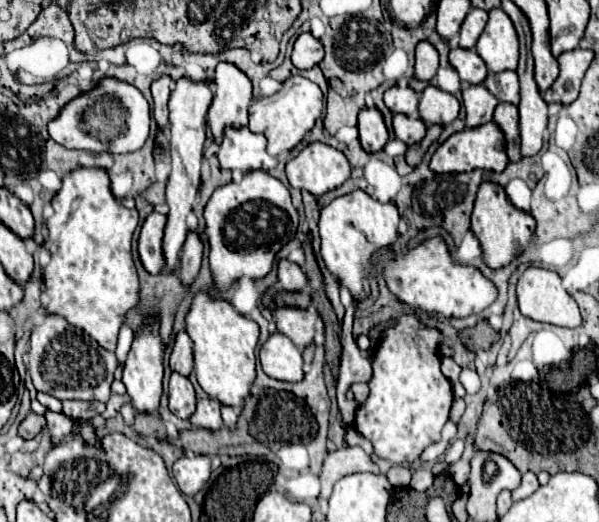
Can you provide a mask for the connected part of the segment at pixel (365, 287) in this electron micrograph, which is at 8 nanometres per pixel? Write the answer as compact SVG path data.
M355 189L347 195L333 199L319 219L321 257L327 269L351 291L353 299L365 299L369 293L369 259L379 247L391 245L397 239L399 211L393 203L381 203L365 191Z

